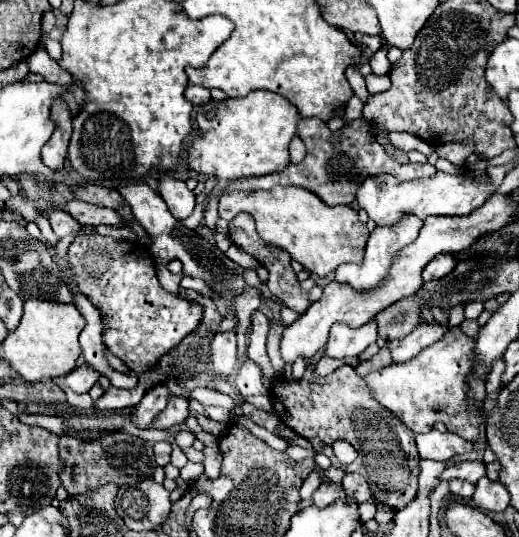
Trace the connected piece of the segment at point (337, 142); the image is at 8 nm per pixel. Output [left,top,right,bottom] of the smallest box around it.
[226,118,436,206]

